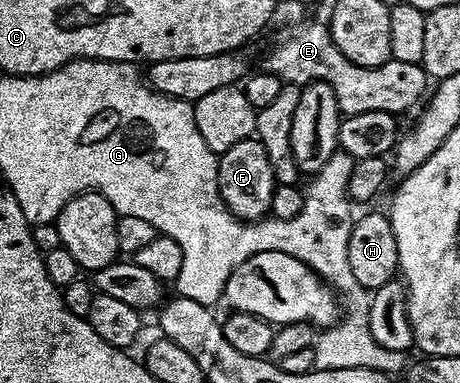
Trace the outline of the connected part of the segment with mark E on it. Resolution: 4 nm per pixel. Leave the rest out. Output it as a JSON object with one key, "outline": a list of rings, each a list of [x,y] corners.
{"outline":[[[325,22],[302,23],[299,27],[292,28],[267,53],[264,67],[265,70],[270,71],[272,74],[279,75],[283,83],[297,83],[299,85],[327,83],[332,85],[332,93],[336,93],[338,110],[343,116],[355,115],[356,113],[392,113],[395,117],[398,117],[401,116],[401,111],[416,106],[418,98],[422,94],[424,94],[423,96],[427,94],[426,83],[428,84],[428,76],[421,63],[396,61],[390,58],[387,63],[379,67],[356,65],[352,61],[348,61],[348,57],[344,57],[344,53],[340,53],[340,49],[336,49],[336,41],[332,41],[329,26]]]}

